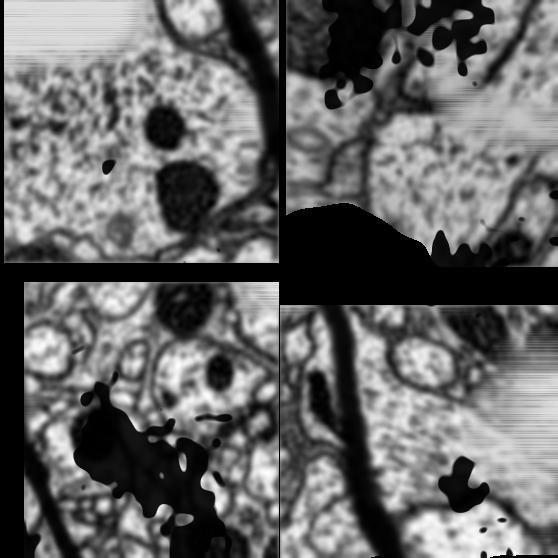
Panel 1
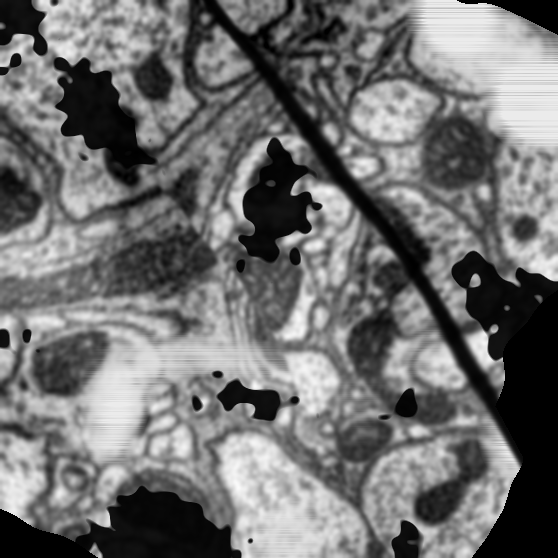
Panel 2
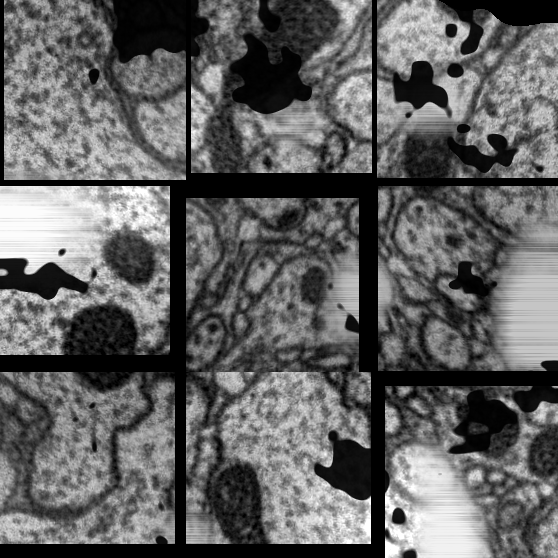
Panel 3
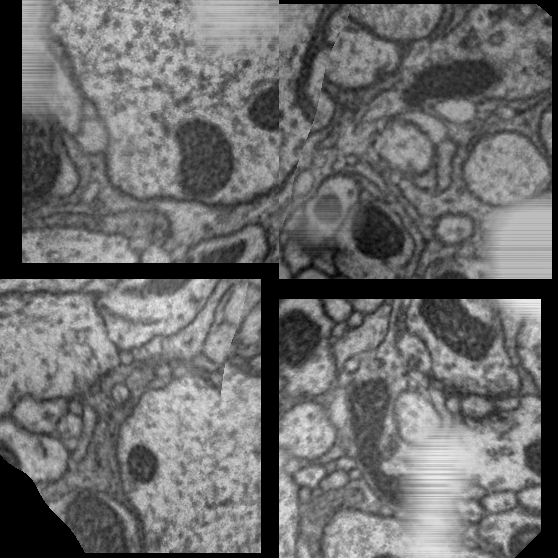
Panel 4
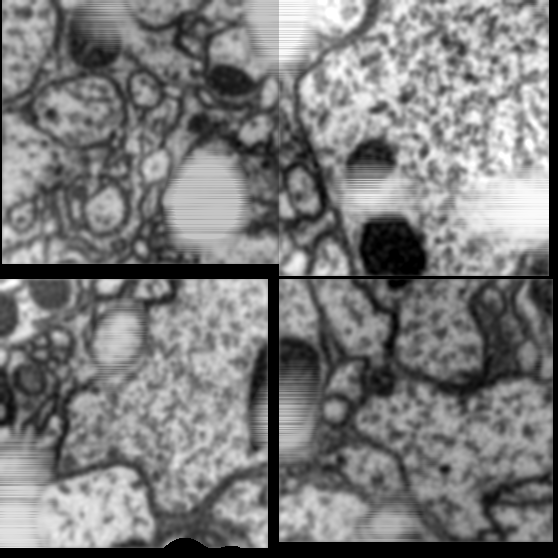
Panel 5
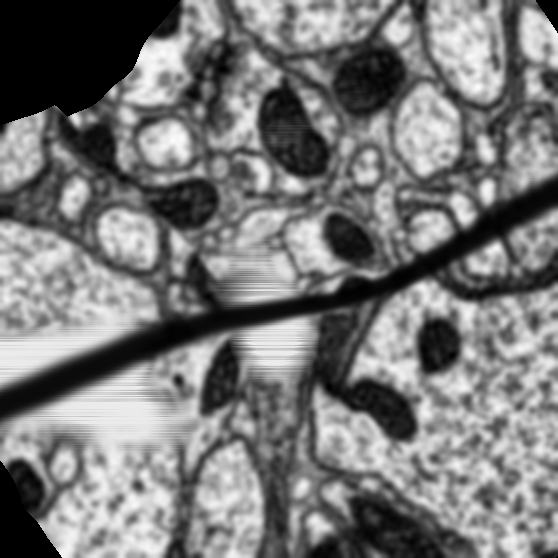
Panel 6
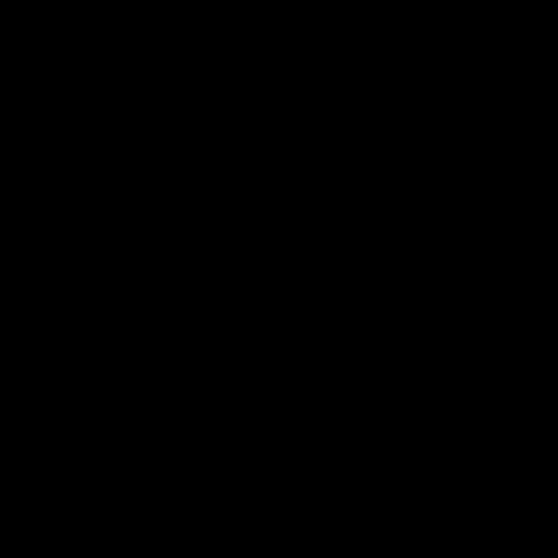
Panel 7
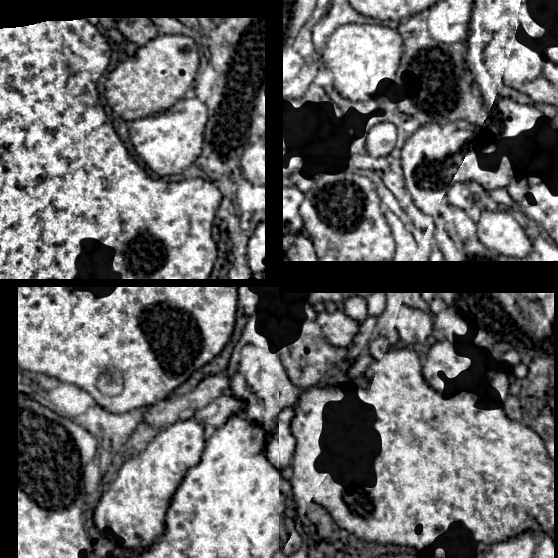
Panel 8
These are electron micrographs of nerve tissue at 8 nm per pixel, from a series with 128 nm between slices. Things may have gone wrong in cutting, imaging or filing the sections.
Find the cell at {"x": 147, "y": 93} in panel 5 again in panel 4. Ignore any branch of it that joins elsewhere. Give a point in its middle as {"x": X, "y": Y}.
{"x": 451, "y": 230}

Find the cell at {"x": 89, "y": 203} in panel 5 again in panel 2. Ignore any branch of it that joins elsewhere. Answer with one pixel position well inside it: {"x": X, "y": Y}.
{"x": 442, "y": 363}

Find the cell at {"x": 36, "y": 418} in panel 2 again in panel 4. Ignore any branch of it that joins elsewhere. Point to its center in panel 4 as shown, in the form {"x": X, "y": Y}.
{"x": 167, "y": 295}

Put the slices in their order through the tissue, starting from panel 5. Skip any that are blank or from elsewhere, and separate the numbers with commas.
5, 3, 1, 8, 4, 6, 2

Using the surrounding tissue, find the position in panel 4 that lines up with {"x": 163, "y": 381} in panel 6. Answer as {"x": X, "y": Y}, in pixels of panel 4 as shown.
{"x": 110, "y": 342}

